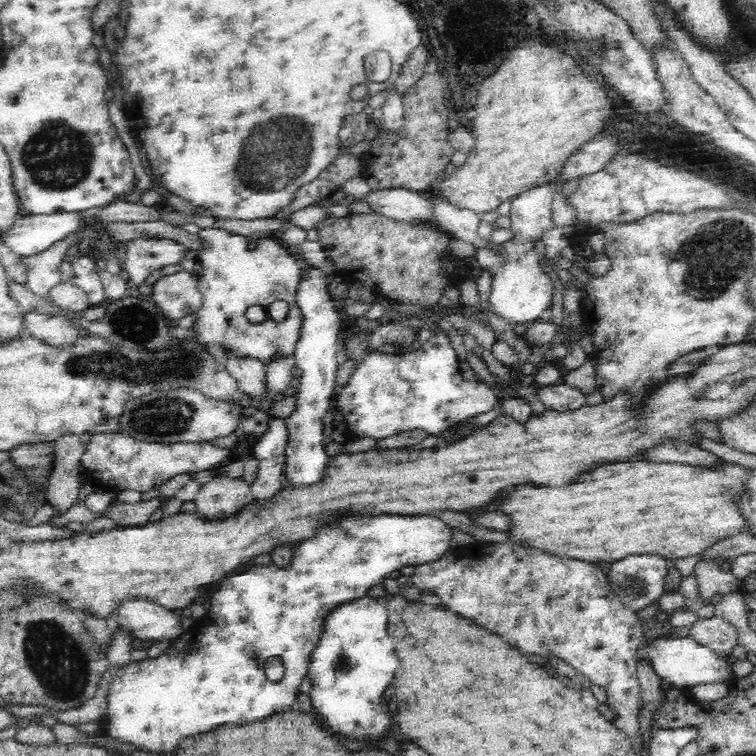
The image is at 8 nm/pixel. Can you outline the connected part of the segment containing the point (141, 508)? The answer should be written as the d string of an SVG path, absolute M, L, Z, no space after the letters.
M159 497L139 502L118 502L112 500L98 517L107 517L112 520L114 529L117 528L142 528L150 524L150 516L160 508L163 500Z

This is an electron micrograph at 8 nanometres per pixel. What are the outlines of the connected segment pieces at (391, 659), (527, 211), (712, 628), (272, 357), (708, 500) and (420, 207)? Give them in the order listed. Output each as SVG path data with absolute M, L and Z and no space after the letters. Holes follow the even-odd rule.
M360 598L342 606L328 616L319 647L312 655L308 678L313 689L309 692L312 712L320 716L322 726L340 736L364 744L362 750L382 750L382 740L398 736L398 726L384 692L398 670L394 642L388 638L388 610L380 598Z
M542 185L523 192L511 200L509 215L512 219L513 238L501 244L505 248L504 256L499 257L494 251L487 248L478 249L474 256L482 270L493 273L494 280L492 292L488 298L488 306L490 306L490 312L498 316L498 319L505 323L505 327L509 331L512 331L517 324L534 323L539 319L541 313L552 304L553 286L551 286L548 276L540 271L539 257L534 249L534 243L532 243L541 239L543 231L552 228L550 211L552 199L552 191L546 185Z
M713 616L707 619L700 619L688 627L688 637L694 640L697 645L710 649L716 657L726 658L736 644L736 629L728 622Z
M200 229L197 235L200 248L196 248L194 253L200 270L192 275L197 278L201 304L194 314L196 322L191 327L193 344L216 355L225 364L229 358L256 360L268 368L276 360L294 359L304 326L304 313L298 305L302 264L277 236L249 238L216 229ZM276 301L287 302L290 308L280 323L268 314L270 304ZM256 305L266 310L266 319L260 324L252 324L246 318L248 308Z
M606 464L582 472L576 482L560 488L520 484L498 502L498 510L510 520L510 526L504 532L506 540L518 546L538 548L548 556L571 558L595 565L616 562L631 554L656 555L671 561L700 554L706 546L740 533L744 517L738 514L734 503L726 501L726 495L720 492L732 484L740 484L746 474L748 470L740 466L700 470L680 464Z
M371 188L368 194L357 197L366 202L374 213L392 220L430 220L426 193L411 191L407 188Z

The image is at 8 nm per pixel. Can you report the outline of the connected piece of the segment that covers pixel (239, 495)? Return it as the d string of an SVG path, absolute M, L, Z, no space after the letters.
M214 476L194 497L196 515L208 523L224 522L250 504L249 490L250 485L241 478Z

